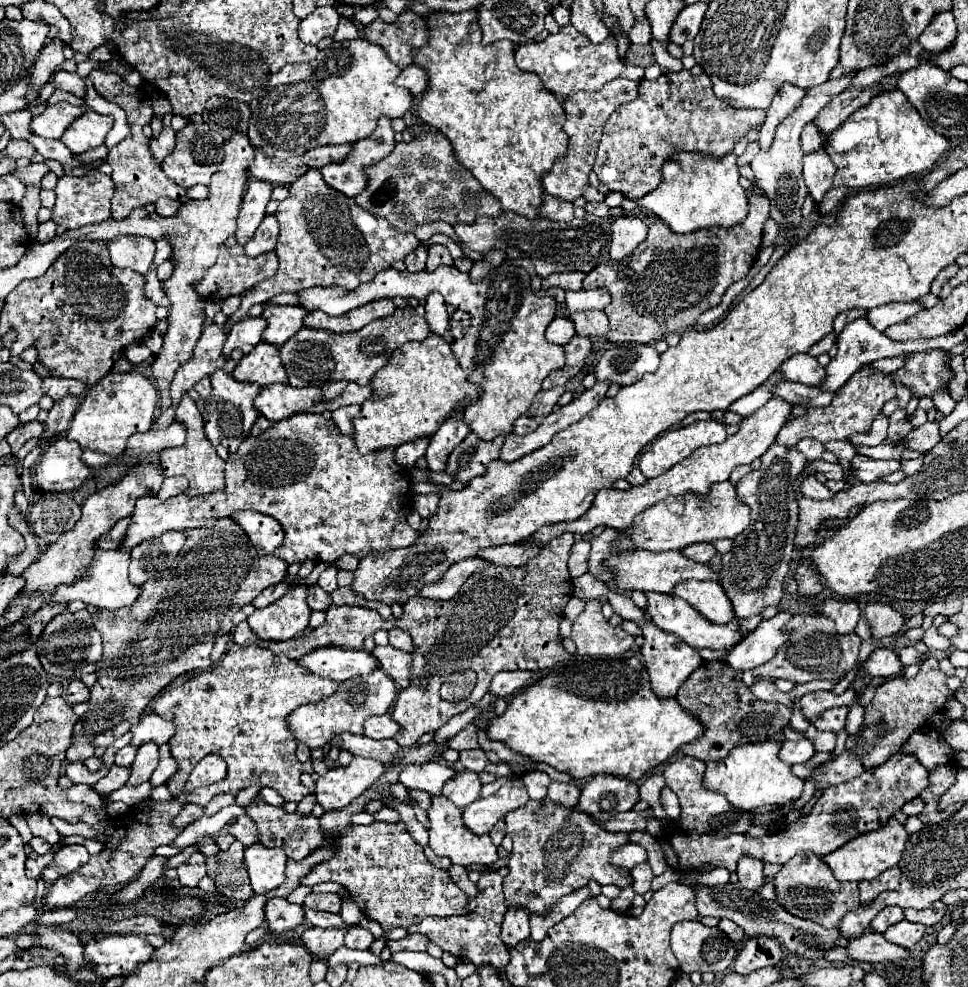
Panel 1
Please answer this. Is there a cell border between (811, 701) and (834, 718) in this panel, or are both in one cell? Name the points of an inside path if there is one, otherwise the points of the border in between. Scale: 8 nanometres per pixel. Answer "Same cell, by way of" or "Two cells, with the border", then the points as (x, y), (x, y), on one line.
Two cells, with the border (810, 722), (819, 718), (829, 709), (842, 706), (849, 708)

